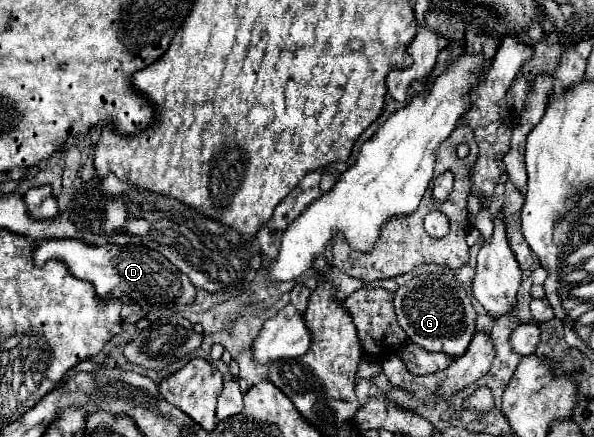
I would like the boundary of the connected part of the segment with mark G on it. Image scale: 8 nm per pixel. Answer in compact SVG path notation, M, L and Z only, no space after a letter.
M419 267L413 279L399 285L399 289L395 291L393 305L397 321L407 333L407 337L427 351L441 351L451 357L461 357L477 331L477 313L471 295L459 283L459 273L451 267Z

